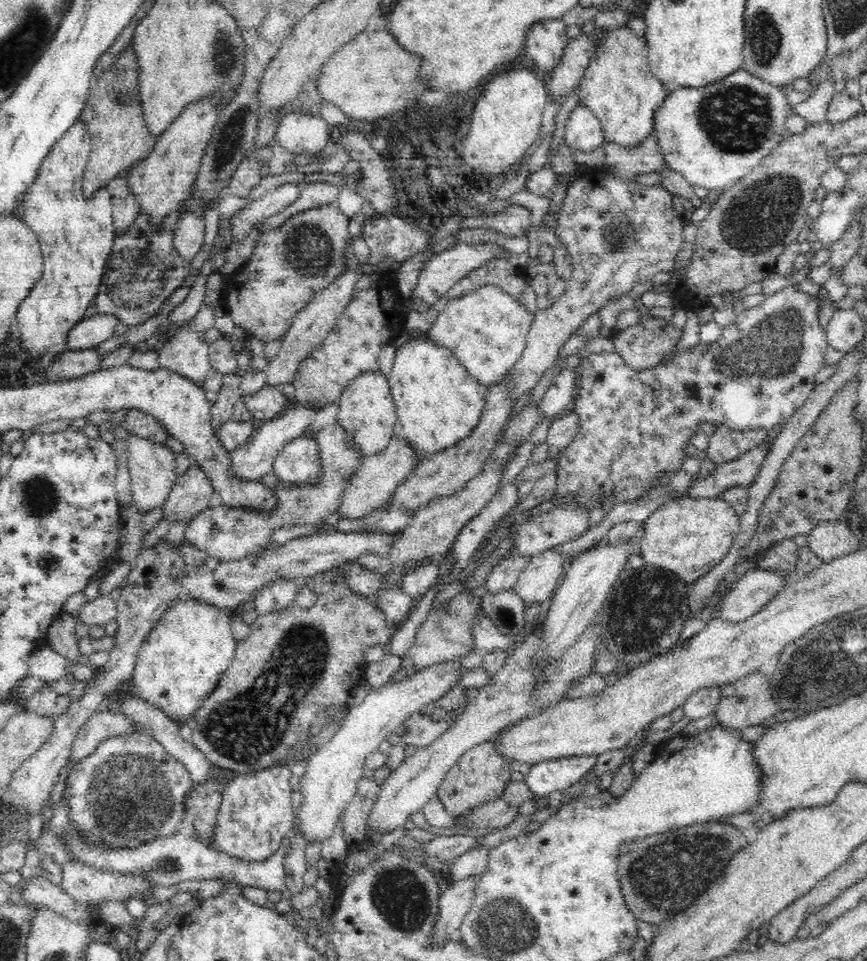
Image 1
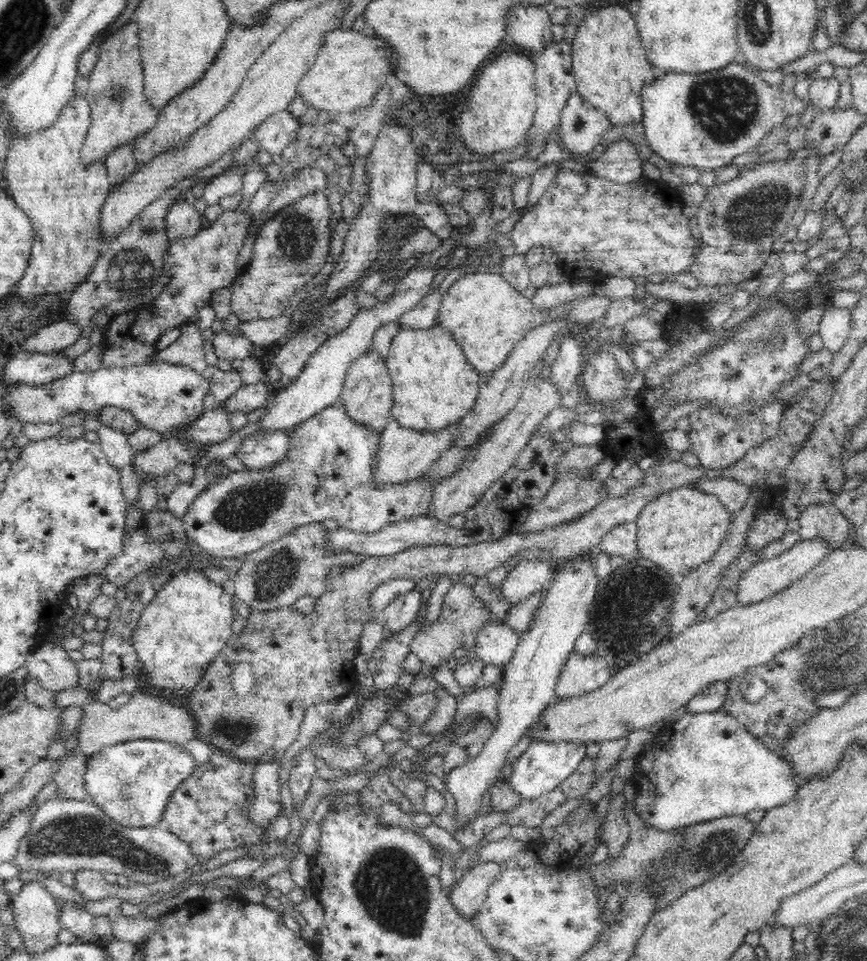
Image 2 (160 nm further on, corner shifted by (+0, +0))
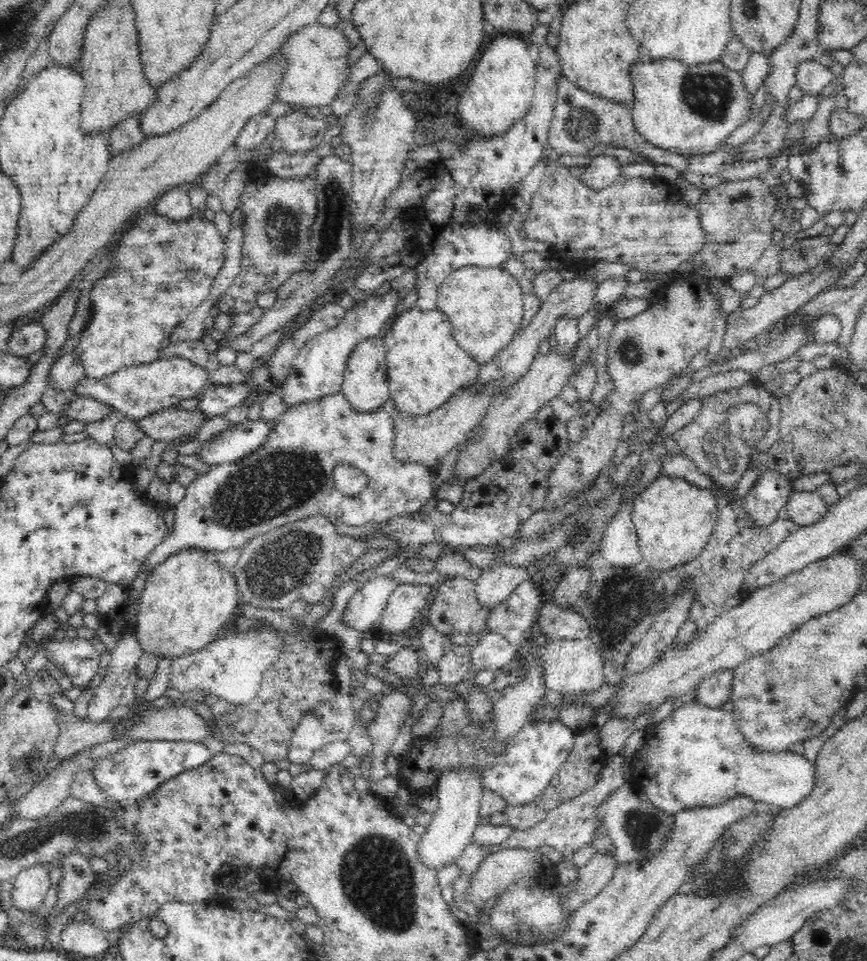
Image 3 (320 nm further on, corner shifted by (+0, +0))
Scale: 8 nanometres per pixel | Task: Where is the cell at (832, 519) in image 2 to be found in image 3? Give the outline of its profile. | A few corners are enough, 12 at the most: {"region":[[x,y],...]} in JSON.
{"region":[[794,491],[785,506],[791,520],[808,527],[828,504],[815,491]]}

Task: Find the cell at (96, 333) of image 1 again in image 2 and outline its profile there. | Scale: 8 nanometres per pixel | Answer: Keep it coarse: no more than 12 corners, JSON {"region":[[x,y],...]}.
{"region":[[56,322],[27,335],[28,352],[59,352],[80,338],[81,329]]}

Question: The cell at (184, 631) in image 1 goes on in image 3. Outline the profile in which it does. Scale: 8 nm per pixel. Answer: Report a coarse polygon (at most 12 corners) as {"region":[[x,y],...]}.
{"region":[[182,549],[150,572],[144,652],[194,654],[239,613],[232,570]]}

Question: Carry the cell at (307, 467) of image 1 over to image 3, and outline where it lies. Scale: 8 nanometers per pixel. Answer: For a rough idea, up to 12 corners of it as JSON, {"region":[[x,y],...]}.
{"region":[[245,419],[198,450],[204,464],[236,462],[265,443],[272,425]]}

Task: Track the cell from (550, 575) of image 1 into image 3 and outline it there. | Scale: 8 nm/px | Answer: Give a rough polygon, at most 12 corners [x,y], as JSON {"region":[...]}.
{"region":[[498,565],[475,582],[482,607],[496,607],[528,580],[526,567]]}

